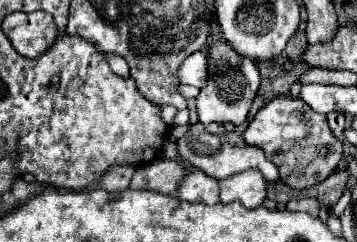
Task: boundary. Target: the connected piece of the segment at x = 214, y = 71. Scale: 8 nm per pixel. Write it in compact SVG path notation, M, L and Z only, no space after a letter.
M217 39L207 47L207 85L197 95L197 113L199 123L233 123L241 125L247 119L249 107L259 89L259 69L257 61L249 57L241 57L225 39Z

